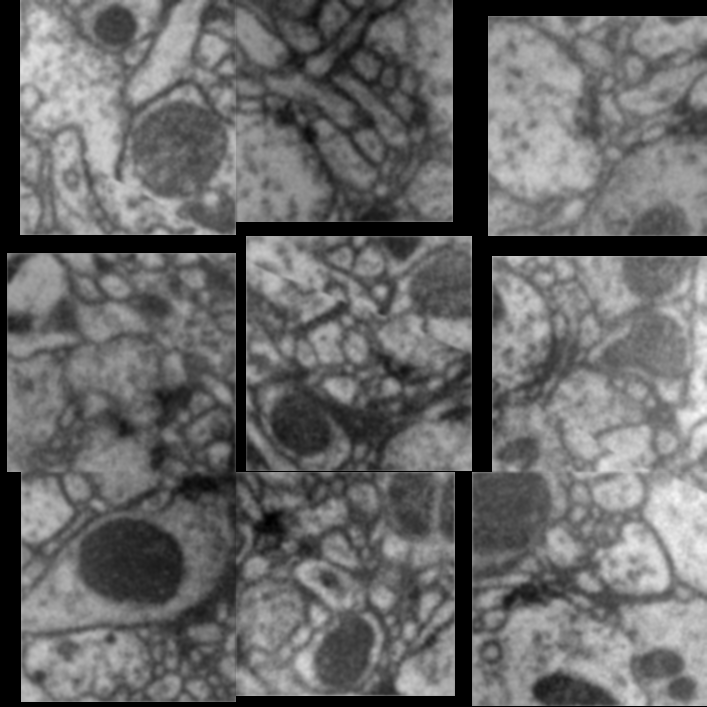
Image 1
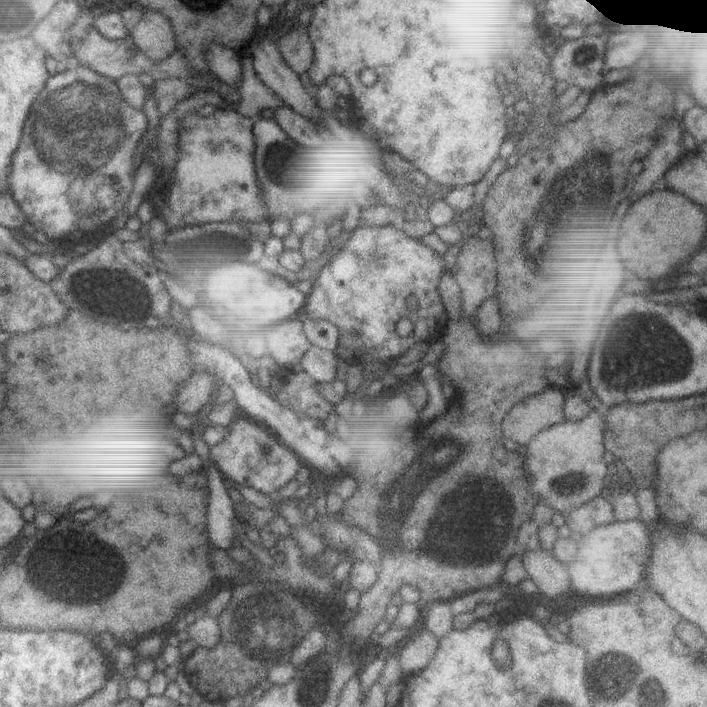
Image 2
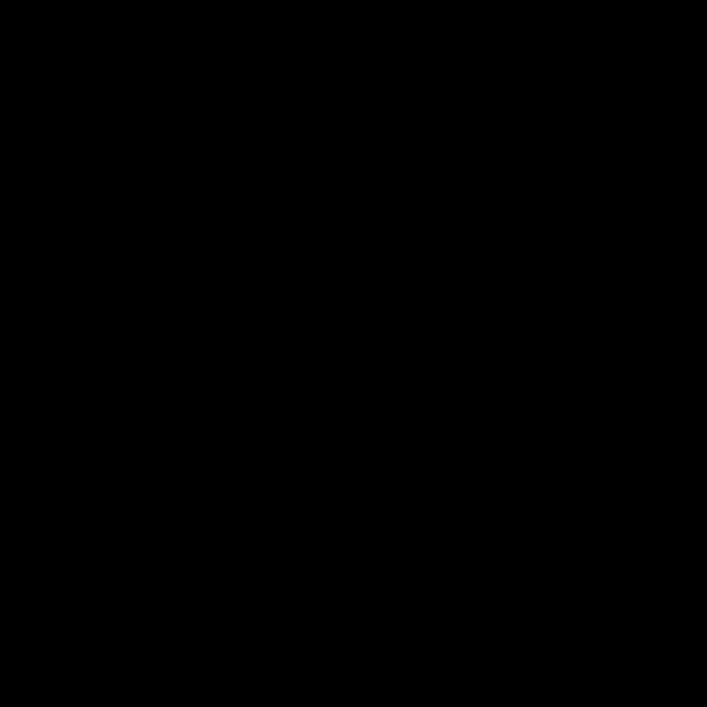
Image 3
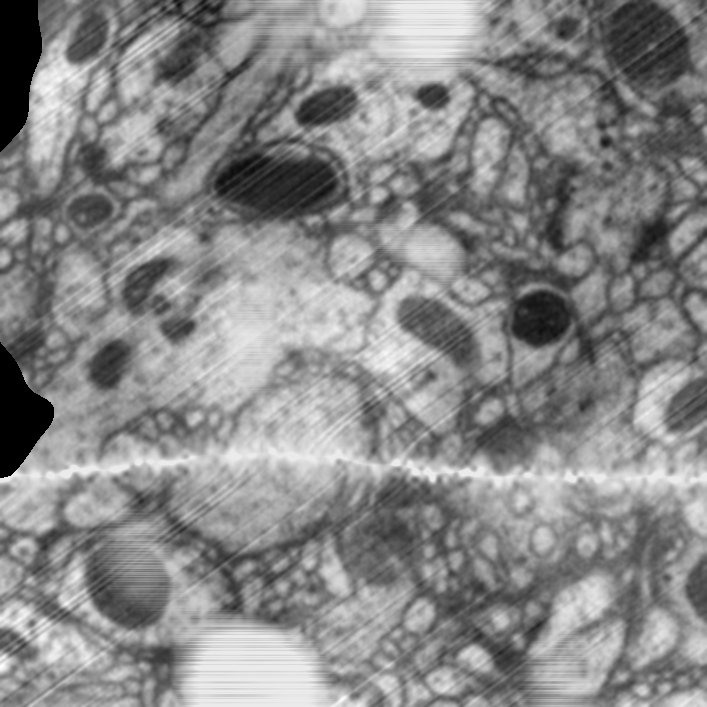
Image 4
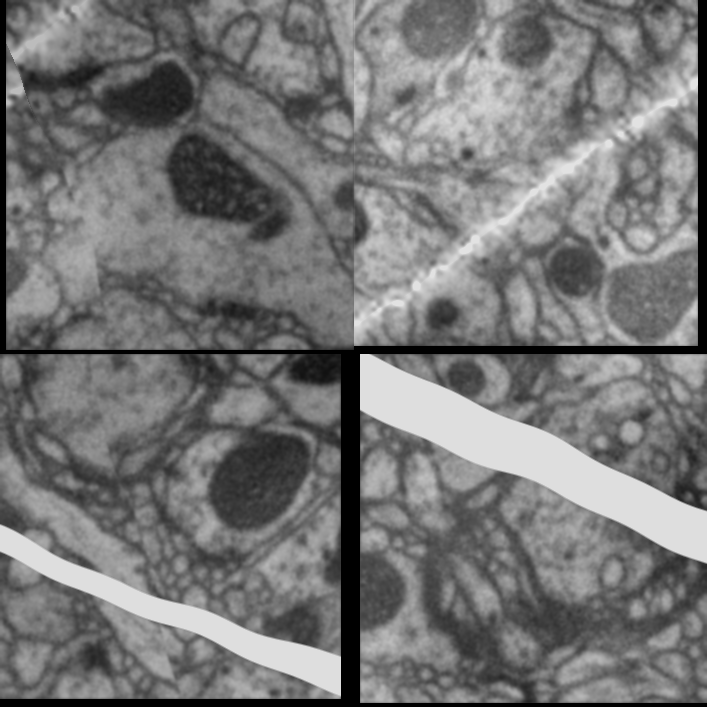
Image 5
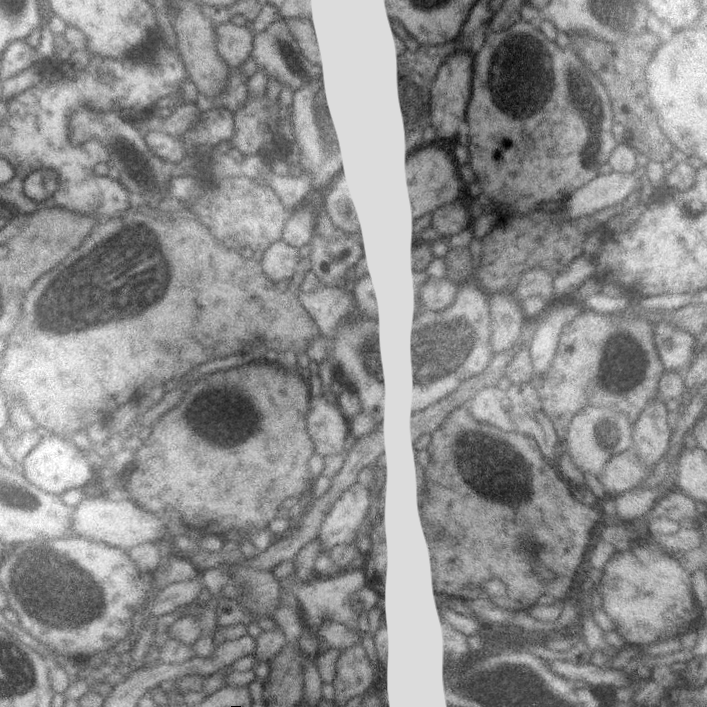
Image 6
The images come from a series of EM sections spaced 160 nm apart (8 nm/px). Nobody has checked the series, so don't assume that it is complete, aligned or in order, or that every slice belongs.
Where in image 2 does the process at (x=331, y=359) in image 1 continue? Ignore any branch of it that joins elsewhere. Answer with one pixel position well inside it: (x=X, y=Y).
(x=284, y=342)

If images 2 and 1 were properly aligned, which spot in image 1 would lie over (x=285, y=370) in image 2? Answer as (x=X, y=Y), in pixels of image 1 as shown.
(x=335, y=363)

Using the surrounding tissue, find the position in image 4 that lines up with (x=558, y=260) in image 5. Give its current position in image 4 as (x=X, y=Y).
(x=560, y=305)

